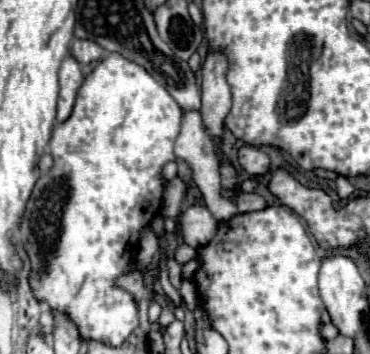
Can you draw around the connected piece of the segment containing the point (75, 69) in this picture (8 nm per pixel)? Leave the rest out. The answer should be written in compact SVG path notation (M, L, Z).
M72 56L64 58L58 74L60 74L60 98L58 98L56 122L62 124L72 114L76 94L78 94L78 88L82 86L82 82L84 82L84 78L82 78L82 72L80 72L80 64Z

